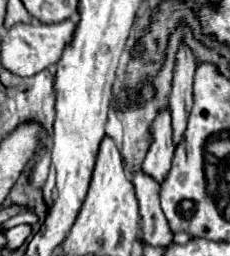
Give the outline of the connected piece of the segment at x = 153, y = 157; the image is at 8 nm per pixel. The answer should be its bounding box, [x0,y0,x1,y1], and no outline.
[143,108,173,182]

